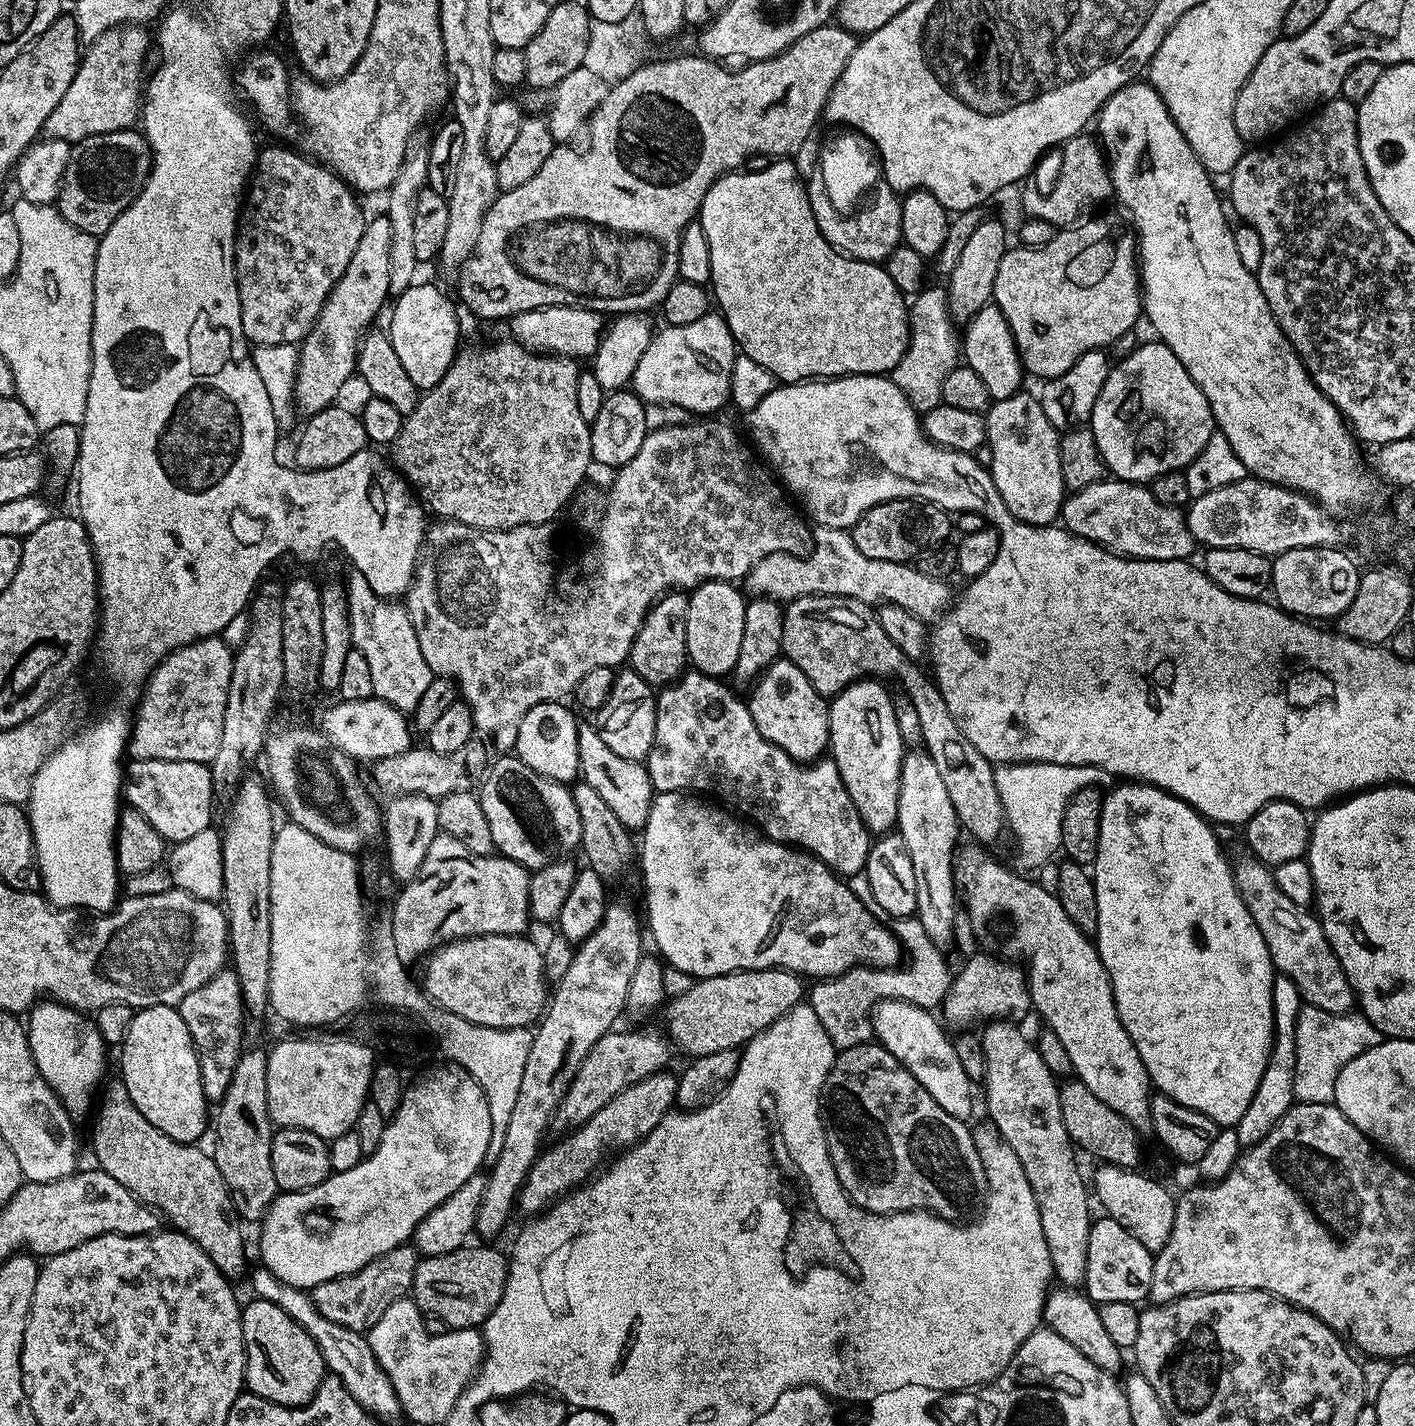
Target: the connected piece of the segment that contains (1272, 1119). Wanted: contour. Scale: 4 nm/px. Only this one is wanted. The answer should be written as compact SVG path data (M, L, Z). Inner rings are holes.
M1275 975L1271 988L1273 1039L1271 1052L1267 1058L1266 1069L1258 1089L1254 1092L1246 1112L1234 1126L1241 1147L1252 1147L1262 1140L1273 1129L1273 1126L1288 1112L1295 1103L1293 1094L1294 1067L1297 1061L1294 1034L1297 1030L1297 1016L1302 1007L1300 992L1294 982L1285 976Z

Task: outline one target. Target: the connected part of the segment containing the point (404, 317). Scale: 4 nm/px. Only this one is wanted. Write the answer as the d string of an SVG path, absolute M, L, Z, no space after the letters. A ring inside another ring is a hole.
M417 282L411 284L401 296L395 297L391 305L392 321L386 326L386 333L392 340L402 367L406 369L406 375L417 390L427 390L442 382L458 353L456 343L460 340L460 320L456 317L457 305L454 300L453 304L442 289Z

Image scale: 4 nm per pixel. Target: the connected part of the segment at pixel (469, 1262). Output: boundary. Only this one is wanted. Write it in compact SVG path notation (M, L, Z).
M472 1247L450 1250L450 1254L425 1256L414 1270L411 1299L425 1316L442 1318L442 1322L446 1322L452 1330L479 1329L494 1306L498 1306L506 1286L508 1256L496 1248Z

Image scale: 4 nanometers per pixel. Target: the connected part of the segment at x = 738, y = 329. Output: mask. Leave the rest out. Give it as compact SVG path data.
M776 158L765 168L757 172L749 170L737 170L727 172L724 176L713 182L710 190L706 190L706 198L702 198L698 223L706 234L706 243L710 246L710 292L714 297L714 304L718 312L724 317L726 326L733 336L736 347L743 355L754 358L758 366L766 366L770 374L774 374L777 381L786 384L799 384L817 378L835 378L838 376L882 376L891 373L898 366L899 360L906 354L908 344L908 309L905 293L894 286L894 278L878 264L852 260L841 252L835 252L822 238L818 230L818 222L814 222L814 210L810 206L808 189L805 181L800 181L800 172L792 165L793 161L788 158Z

